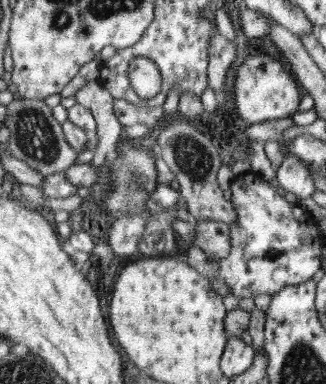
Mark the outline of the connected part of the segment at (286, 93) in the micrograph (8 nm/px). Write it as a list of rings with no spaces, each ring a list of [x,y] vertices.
[[[263,55],[247,56],[245,63],[238,67],[232,91],[238,115],[247,125],[292,117],[298,111],[303,96],[290,70],[277,60]]]

